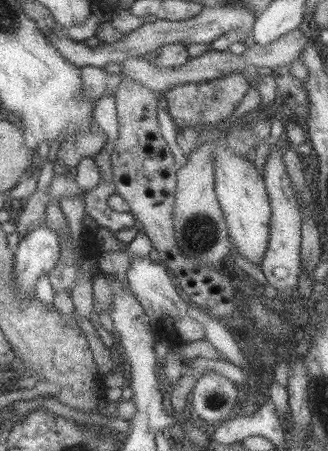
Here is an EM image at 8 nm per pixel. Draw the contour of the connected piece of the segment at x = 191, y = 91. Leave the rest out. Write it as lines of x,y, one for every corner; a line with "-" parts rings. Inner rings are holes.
233,72
221,78
206,82
187,82
174,85
164,93
166,109
170,119
179,130
185,126
214,126
237,107
248,88
248,82
241,72

